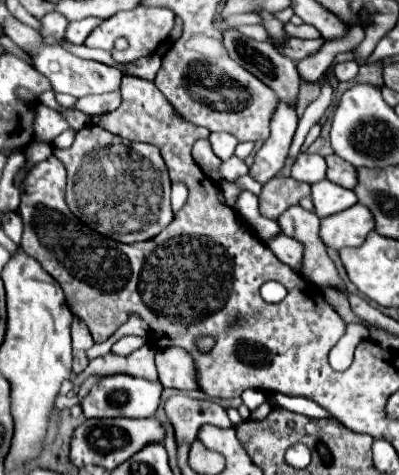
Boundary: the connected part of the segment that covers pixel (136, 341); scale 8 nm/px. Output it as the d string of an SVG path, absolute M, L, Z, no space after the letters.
M126 335L126 337L118 339L118 341L112 345L112 353L116 353L116 355L130 355L132 351L140 349L144 343L146 343L146 339L140 339L140 337L136 337L136 335Z

